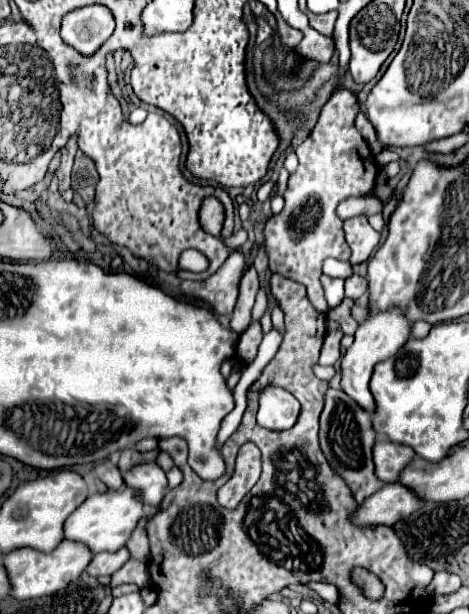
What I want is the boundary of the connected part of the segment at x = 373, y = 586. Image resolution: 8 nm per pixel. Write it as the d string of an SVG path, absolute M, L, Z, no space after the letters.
M355 570L355 582L363 586L365 592L371 592L371 598L379 598L383 594L383 584L373 574L367 574L367 570Z

